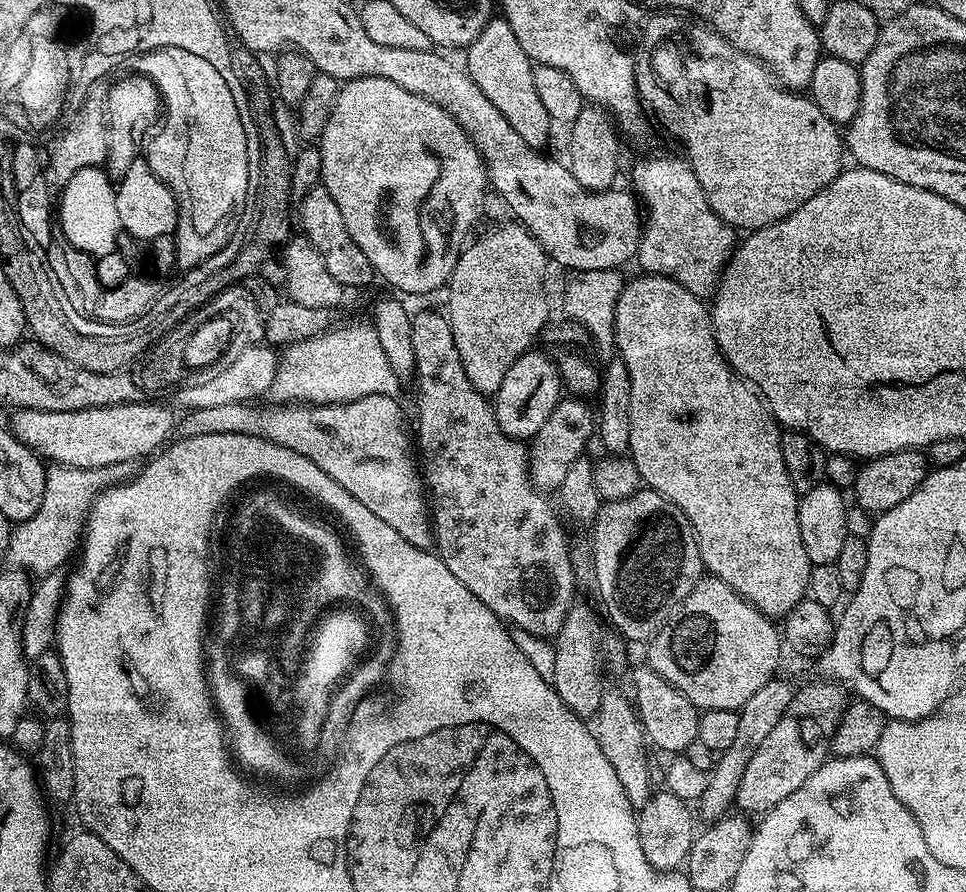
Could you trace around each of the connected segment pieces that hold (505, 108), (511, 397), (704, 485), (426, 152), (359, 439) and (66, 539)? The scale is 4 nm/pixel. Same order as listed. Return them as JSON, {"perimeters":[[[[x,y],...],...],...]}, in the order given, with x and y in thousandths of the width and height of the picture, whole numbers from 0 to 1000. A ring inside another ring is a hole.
{"perimeters":[[[[510,20],[505,28],[491,43],[491,47],[482,55],[484,72],[482,80],[491,92],[495,92],[495,101],[511,114],[512,121],[520,123],[520,132],[528,137],[528,141],[550,166],[562,167],[567,151],[573,145],[569,128],[565,128],[565,119],[557,110],[557,100],[553,96],[553,70],[540,56],[532,34],[528,34],[528,25],[521,20]]],[[[548,392],[538,399],[524,415],[524,424],[520,424],[520,433],[511,442],[511,456],[516,478],[526,489],[539,496],[550,494],[552,489],[561,482],[565,469],[573,464],[573,455],[582,446],[582,427],[576,413],[576,405],[570,398],[563,399],[556,392]]],[[[663,307],[659,314],[652,313],[645,320],[642,333],[639,336],[637,349],[637,380],[636,390],[639,390],[641,402],[646,405],[648,415],[652,419],[652,496],[650,507],[653,516],[658,520],[664,539],[674,550],[685,554],[692,561],[698,562],[710,576],[716,587],[716,598],[720,600],[725,624],[730,638],[736,645],[752,652],[764,667],[777,675],[782,682],[796,693],[811,693],[816,689],[828,673],[836,667],[835,654],[839,652],[839,641],[842,632],[834,626],[834,612],[830,612],[830,594],[826,594],[826,553],[818,540],[818,531],[810,518],[807,503],[808,476],[804,475],[803,467],[795,461],[786,439],[775,430],[769,422],[762,420],[754,410],[753,404],[745,395],[741,376],[737,369],[737,355],[730,337],[726,333],[714,330],[710,321],[706,321],[693,309],[677,309]]],[[[371,87],[353,93],[352,104],[344,120],[342,132],[329,155],[329,161],[331,161],[331,197],[335,201],[332,202],[333,209],[337,213],[342,213],[342,222],[346,222],[346,228],[350,230],[350,237],[354,240],[354,249],[358,249],[358,258],[362,258],[362,267],[366,267],[366,271],[371,271],[371,280],[375,280],[375,285],[379,285],[379,289],[383,289],[386,306],[392,313],[394,309],[404,322],[411,323],[411,325],[406,324],[411,328],[423,327],[427,332],[435,332],[438,327],[451,327],[454,323],[457,326],[468,309],[472,291],[478,281],[478,275],[486,268],[484,259],[488,258],[489,250],[496,244],[497,237],[501,233],[501,214],[506,214],[507,211],[505,189],[497,178],[497,169],[491,164],[491,159],[487,159],[487,155],[478,146],[478,141],[474,141],[472,133],[466,128],[462,128],[462,123],[458,123],[458,119],[453,119],[440,108],[424,105],[424,101],[416,101],[416,96],[412,96],[400,87]],[[442,229],[443,260],[445,263],[451,265],[451,269],[444,271],[443,284],[439,287],[439,232]]],[[[409,444],[377,445],[356,453],[321,453],[312,451],[291,452],[282,457],[265,457],[264,452],[239,453],[238,455],[213,455],[201,457],[194,463],[195,472],[188,482],[190,489],[207,487],[255,487],[270,489],[272,493],[296,500],[313,513],[321,513],[325,522],[337,527],[346,540],[350,540],[383,576],[394,583],[400,592],[407,592],[419,610],[428,610],[432,617],[443,617],[449,610],[449,589],[445,582],[445,561],[441,555],[441,544],[429,510],[429,493],[422,490],[418,476],[418,462],[414,448]]],[[[142,517],[118,519],[117,522],[99,525],[79,525],[66,521],[53,521],[46,533],[45,558],[36,573],[35,580],[20,584],[14,591],[10,604],[8,604],[7,631],[11,636],[18,636],[24,640],[36,643],[39,648],[50,646],[52,642],[64,637],[64,632],[75,622],[80,620],[87,589],[90,586],[92,572],[96,562],[109,547],[119,543],[131,541],[143,528]]]]}

